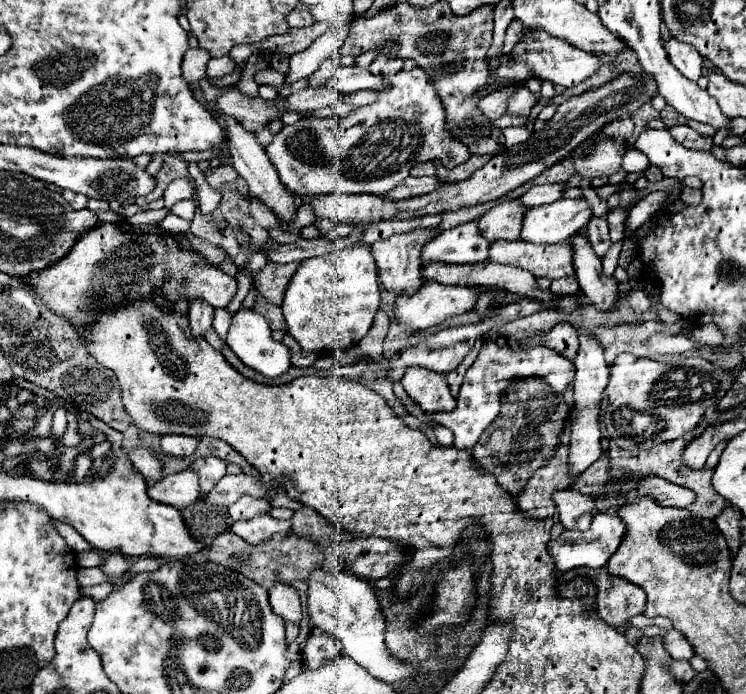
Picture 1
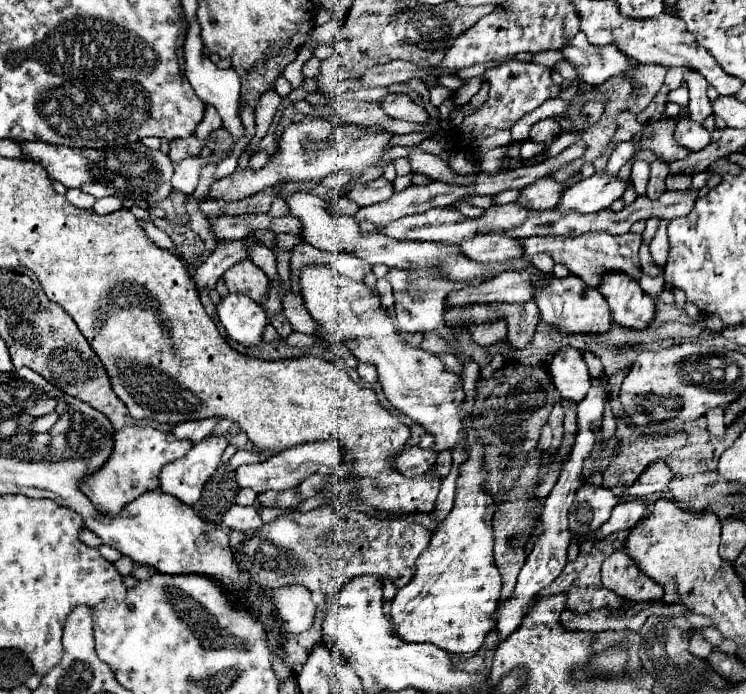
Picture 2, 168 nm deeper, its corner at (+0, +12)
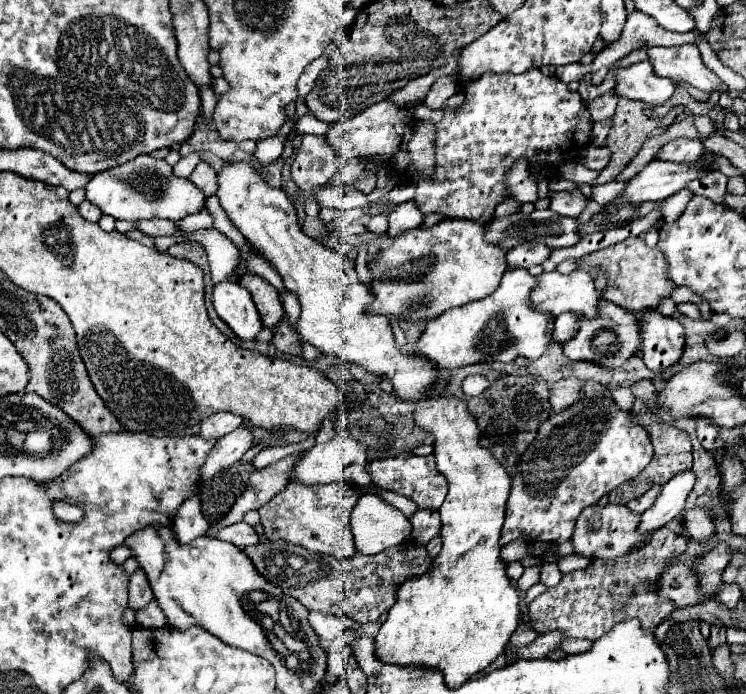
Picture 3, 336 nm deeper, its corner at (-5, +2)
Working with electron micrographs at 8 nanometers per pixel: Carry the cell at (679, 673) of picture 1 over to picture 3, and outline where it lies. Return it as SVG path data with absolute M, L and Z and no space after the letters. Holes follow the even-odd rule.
M711 624L711 638L709 638L709 646L711 650L719 644L725 644L725 626L721 624Z

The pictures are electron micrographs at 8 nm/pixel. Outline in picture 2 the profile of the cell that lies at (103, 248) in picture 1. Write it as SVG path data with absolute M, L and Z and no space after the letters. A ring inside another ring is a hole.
M240 260L222 274L222 280L230 292L250 296L260 302L268 292L268 276L250 260Z

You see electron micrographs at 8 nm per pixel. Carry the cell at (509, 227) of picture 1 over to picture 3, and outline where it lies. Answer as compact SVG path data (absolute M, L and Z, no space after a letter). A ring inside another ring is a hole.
M581 190L551 194L551 210L561 216L577 218L583 212L583 208L587 206L587 202L589 202L589 198L585 198L581 194Z

